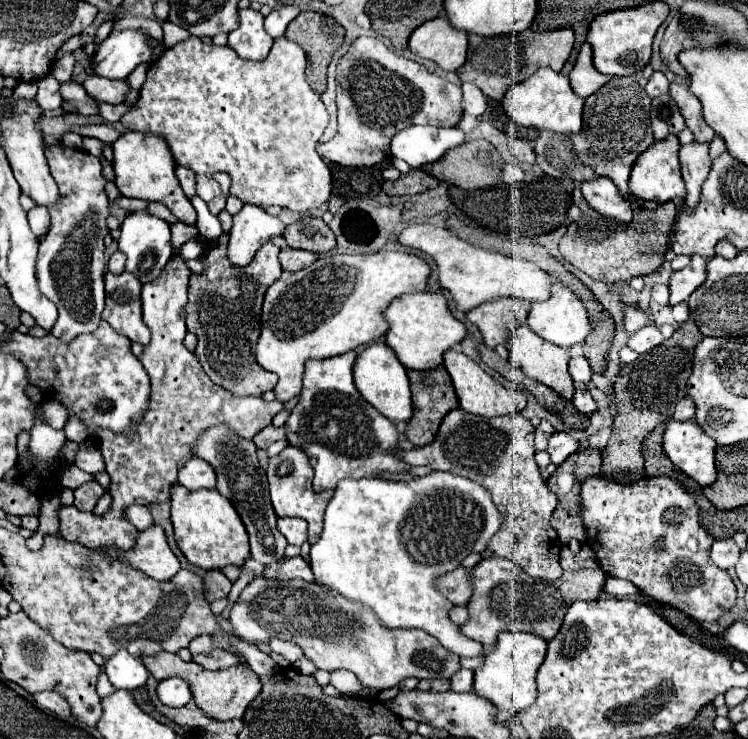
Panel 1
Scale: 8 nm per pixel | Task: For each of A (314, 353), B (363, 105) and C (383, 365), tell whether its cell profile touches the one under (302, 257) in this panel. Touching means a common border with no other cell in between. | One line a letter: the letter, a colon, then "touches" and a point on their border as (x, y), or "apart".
A: touches (301, 269)
B: apart
C: apart

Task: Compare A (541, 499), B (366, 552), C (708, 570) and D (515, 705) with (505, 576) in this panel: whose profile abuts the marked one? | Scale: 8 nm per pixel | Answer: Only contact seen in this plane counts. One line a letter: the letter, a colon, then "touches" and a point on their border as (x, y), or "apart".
A: touches (532, 575)
B: touches (471, 638)
C: touches (597, 559)
D: touches (518, 631)

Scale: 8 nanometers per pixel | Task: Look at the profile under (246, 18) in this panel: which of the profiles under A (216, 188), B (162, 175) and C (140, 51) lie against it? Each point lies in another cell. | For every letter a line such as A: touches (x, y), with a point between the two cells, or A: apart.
A: apart
B: apart
C: apart

